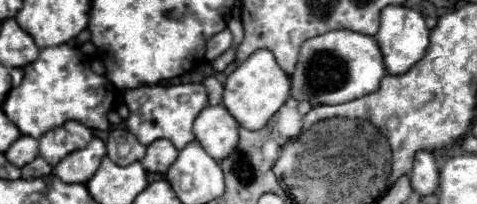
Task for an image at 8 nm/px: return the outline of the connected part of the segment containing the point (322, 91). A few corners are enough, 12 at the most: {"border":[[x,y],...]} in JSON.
{"border":[[330,31],[302,43],[292,97],[340,105],[386,75],[370,35]]}

